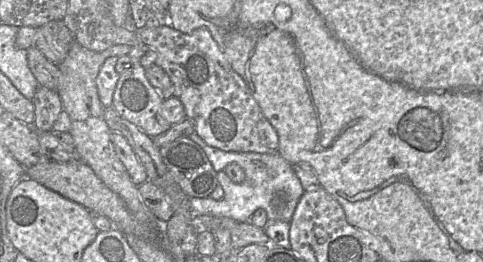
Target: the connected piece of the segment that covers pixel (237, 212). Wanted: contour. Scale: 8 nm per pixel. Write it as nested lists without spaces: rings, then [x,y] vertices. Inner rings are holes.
[[[194,132],[189,136],[206,153],[214,170],[217,173],[219,185],[224,190],[224,198],[216,201],[210,196],[208,198],[190,198],[190,207],[194,216],[228,217],[238,222],[250,222],[253,213],[261,208],[267,213],[268,221],[290,222],[295,208],[306,191],[299,178],[294,172],[293,165],[285,160],[280,153],[256,153],[256,152],[234,152],[223,151],[219,148],[209,146]],[[236,163],[245,172],[245,180],[242,183],[234,183],[224,172],[227,165]],[[279,192],[285,192],[287,201],[281,202]]]

